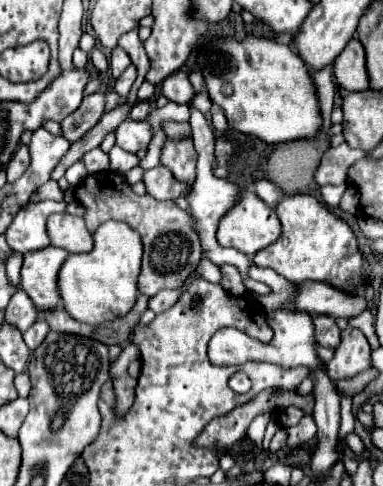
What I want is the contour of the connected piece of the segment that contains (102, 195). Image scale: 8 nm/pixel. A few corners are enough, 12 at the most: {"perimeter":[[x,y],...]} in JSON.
{"perimeter":[[88,174],[74,196],[90,232],[122,220],[140,234],[138,290],[182,288],[202,258],[176,202]]}

